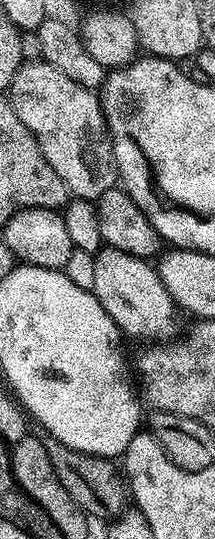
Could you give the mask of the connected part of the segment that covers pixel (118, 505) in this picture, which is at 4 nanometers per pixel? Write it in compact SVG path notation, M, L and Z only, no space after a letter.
M45 433L43 439L46 452L50 455L50 464L54 464L54 472L58 475L62 488L70 492L74 504L81 506L85 514L93 519L116 520L125 513L123 510L130 506L130 486L121 467L113 459L75 451L49 433Z

